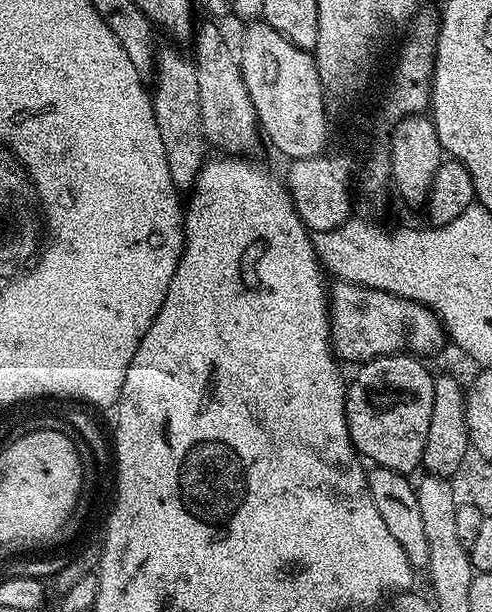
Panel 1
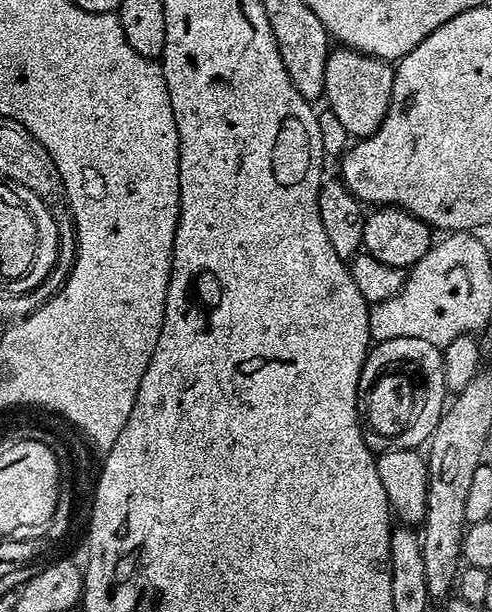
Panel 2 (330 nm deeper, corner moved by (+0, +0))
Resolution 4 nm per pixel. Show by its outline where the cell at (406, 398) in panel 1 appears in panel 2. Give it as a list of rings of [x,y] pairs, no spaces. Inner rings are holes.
[[[422,338],[379,341],[369,351],[360,371],[356,406],[360,409],[364,441],[373,453],[392,448],[416,450],[427,445],[446,407],[443,351],[430,342],[422,342]]]

